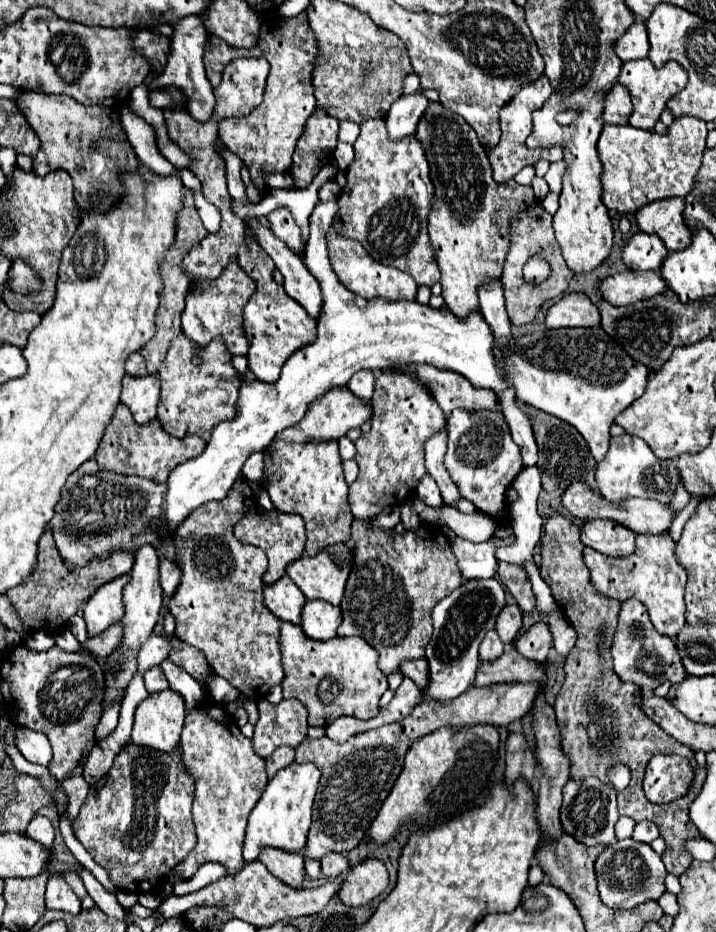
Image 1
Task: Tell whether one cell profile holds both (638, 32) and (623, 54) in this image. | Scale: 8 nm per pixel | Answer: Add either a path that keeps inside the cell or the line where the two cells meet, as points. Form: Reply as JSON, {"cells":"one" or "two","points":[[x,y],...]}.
{"cells":"one","points":[[636,51]]}

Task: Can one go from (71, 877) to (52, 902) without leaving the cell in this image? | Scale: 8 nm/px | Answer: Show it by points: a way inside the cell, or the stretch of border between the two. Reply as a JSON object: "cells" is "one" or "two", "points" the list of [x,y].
{"cells":"two","points":[[63,875],[66,884],[68,884],[68,886],[76,893],[76,896],[81,901]]}

